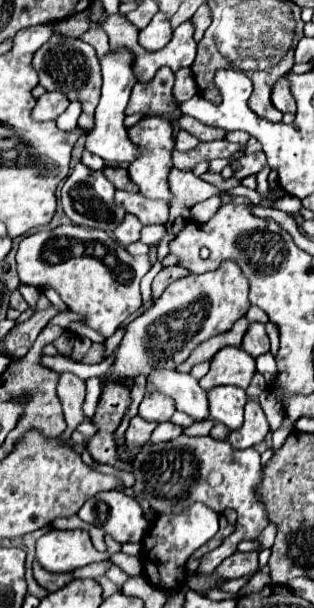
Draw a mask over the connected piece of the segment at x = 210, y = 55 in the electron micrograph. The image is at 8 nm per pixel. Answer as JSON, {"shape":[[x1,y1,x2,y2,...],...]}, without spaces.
{"shape":[[205,34,203,40,199,42,197,58,195,58,191,70,193,70,195,82,197,82,199,94,203,98,207,98,209,102,213,102,213,104,221,102,219,92,215,90,215,84,213,84,213,74,219,68,225,68,225,58,219,54,219,50,217,50,217,46,213,42,213,36]]}

